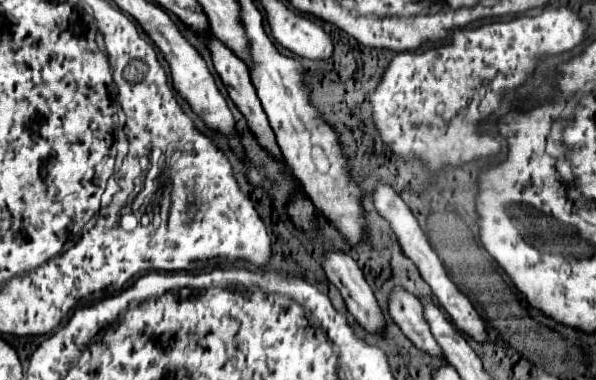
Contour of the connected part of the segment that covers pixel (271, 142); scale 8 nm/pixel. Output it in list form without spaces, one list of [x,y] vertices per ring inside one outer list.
[[[208,33],[204,39],[206,39],[208,49],[212,51],[214,67],[216,67],[216,71],[218,71],[218,75],[222,77],[222,81],[224,81],[224,85],[226,85],[226,89],[228,89],[230,99],[232,99],[234,105],[242,111],[242,115],[248,119],[248,125],[250,125],[250,129],[254,131],[258,143],[264,145],[268,151],[272,151],[274,157],[280,157],[280,149],[278,149],[278,145],[276,145],[274,131],[270,129],[268,119],[266,119],[266,113],[262,111],[262,105],[260,105],[260,101],[258,101],[258,97],[256,97],[256,91],[254,91],[254,87],[252,87],[252,83],[250,83],[250,73],[248,73],[246,63],[244,63],[244,61],[242,61],[242,59],[226,45],[226,43],[222,43],[222,41],[220,41],[218,37],[214,37],[212,33]]]

